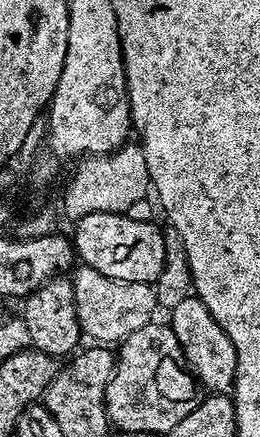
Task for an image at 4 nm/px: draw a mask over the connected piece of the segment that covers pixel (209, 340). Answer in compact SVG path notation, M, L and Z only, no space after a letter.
M189 297L179 302L170 308L169 315L169 326L177 337L182 358L195 376L198 386L207 393L228 394L235 385L237 355L227 334L217 325L217 321L213 321L213 317L198 297Z

